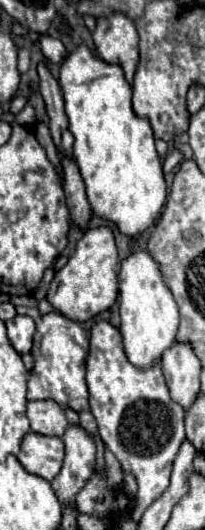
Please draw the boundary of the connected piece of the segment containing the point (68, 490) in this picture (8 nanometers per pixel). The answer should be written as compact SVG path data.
M81 426L67 428L63 434L63 442L65 442L63 468L59 476L51 482L51 488L63 508L65 506L75 508L75 496L95 474L97 448L93 438Z

